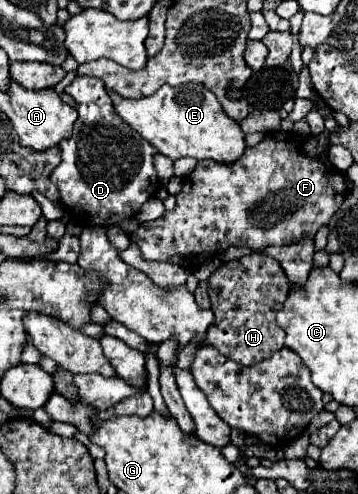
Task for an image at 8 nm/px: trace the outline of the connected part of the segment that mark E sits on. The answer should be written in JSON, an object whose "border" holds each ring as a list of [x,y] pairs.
{"border":[[[204,85],[160,87],[146,99],[122,99],[110,93],[116,113],[146,141],[150,141],[162,155],[172,161],[182,157],[194,157],[198,161],[212,159],[218,163],[236,163],[246,151],[246,135],[240,123],[230,119],[218,99]]]}

